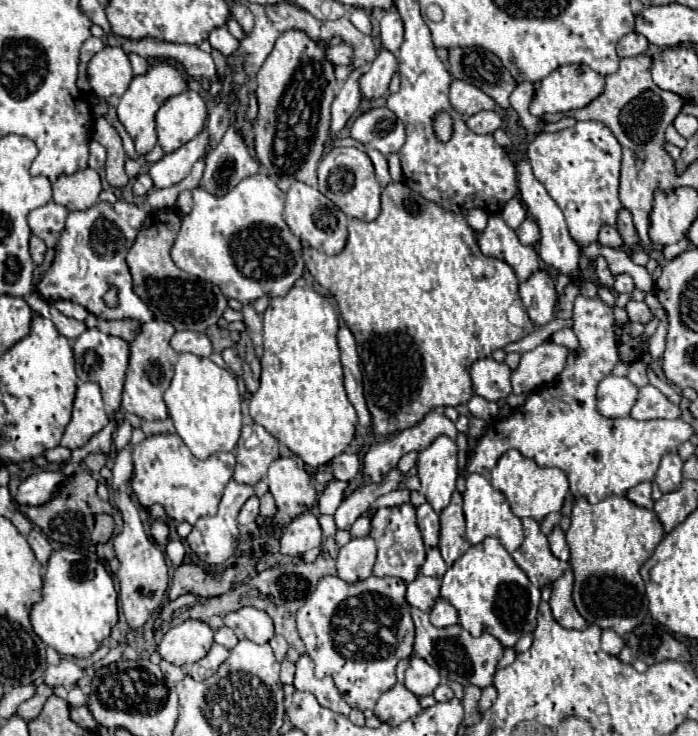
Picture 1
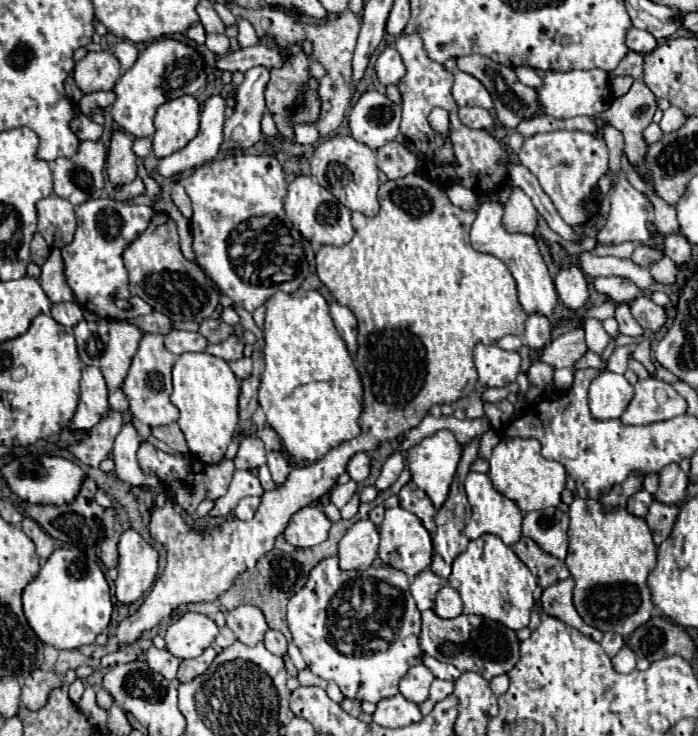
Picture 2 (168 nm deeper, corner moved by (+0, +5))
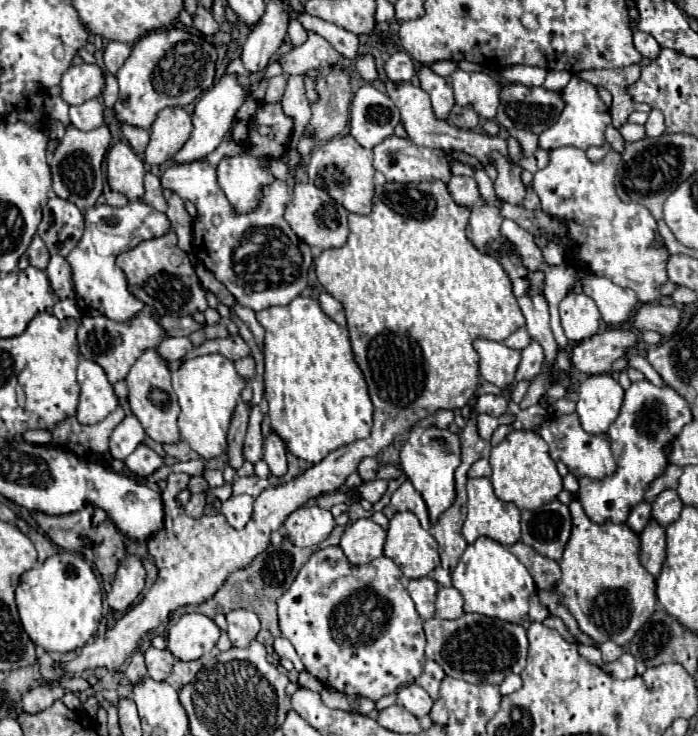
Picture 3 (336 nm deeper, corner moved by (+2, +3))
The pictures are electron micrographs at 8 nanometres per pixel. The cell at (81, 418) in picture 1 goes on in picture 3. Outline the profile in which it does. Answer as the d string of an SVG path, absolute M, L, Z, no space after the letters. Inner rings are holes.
M81 360L77 368L77 382L81 386L77 406L77 420L81 424L97 424L117 408L117 394L113 392L105 370L97 362Z

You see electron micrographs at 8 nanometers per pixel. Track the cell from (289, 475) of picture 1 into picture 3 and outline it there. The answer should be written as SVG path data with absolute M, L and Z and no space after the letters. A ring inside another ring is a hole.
M271 432L265 438L263 460L269 464L273 476L283 476L287 472L287 444L279 438L279 434Z

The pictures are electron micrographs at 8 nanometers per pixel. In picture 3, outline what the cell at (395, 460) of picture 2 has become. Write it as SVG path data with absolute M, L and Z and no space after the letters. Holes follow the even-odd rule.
M377 478L373 482L363 482L361 486L357 486L353 490L353 494L363 498L363 500L367 500L367 502L371 502L371 504L375 504L385 494L385 490L387 490L387 480Z

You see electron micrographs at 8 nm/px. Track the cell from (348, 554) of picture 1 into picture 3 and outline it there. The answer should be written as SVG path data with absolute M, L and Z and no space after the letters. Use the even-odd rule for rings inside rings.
M359 518L355 524L347 526L341 548L351 564L361 566L383 554L385 530L371 518Z

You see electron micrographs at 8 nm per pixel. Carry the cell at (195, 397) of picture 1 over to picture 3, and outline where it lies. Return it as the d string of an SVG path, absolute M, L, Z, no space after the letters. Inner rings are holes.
M207 354L185 360L181 368L173 372L173 390L177 392L181 406L181 438L187 440L189 446L205 460L211 460L225 452L229 422L245 384L247 380L235 370L233 362L223 358L221 354Z

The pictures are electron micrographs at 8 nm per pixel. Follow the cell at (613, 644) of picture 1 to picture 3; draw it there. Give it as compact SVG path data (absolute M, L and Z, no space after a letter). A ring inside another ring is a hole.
M605 642L605 644L599 646L599 650L601 650L605 662L613 662L623 654L623 648L619 644L615 644L615 642Z

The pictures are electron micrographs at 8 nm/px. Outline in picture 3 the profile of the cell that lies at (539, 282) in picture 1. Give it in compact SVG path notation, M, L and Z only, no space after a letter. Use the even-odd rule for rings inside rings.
M531 340L531 344L521 352L521 356L523 358L517 368L515 382L521 382L521 380L533 382L543 370L543 348L535 340Z

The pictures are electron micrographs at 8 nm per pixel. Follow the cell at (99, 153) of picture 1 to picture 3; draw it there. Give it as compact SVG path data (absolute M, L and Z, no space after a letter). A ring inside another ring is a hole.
M47 96L45 98L45 116L47 118L61 120L65 126L69 126L69 114L67 114L67 110L69 110L67 102L63 102L59 96Z

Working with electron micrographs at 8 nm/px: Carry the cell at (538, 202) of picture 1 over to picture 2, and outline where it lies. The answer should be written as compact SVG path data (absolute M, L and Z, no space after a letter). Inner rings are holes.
M569 262L561 268L555 278L555 290L567 308L581 308L587 302L587 278L577 262Z

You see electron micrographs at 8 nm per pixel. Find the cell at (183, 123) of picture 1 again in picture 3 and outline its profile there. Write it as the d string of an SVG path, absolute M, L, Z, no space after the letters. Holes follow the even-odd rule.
M181 106L161 110L151 126L151 140L147 144L143 160L151 166L165 164L183 148L191 136L191 130L191 116Z

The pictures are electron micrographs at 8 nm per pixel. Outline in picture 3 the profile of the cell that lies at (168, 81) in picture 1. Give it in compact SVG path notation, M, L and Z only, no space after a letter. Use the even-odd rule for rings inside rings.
M161 28L145 34L137 40L137 44L131 50L131 56L117 72L117 120L149 130L159 110L167 106L187 106L213 84L215 60L215 46L195 30Z

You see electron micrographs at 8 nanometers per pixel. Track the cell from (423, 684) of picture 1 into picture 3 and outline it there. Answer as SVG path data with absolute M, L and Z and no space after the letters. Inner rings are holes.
M411 684L409 688L401 690L397 694L397 704L401 704L403 708L407 708L413 716L421 718L425 714L431 712L431 706L433 706L433 700L431 696L417 684Z

